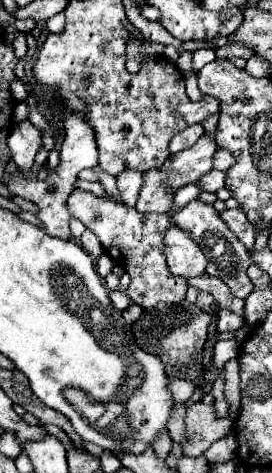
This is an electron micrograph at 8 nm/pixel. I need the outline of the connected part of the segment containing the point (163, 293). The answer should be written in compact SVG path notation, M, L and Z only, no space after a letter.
M78 189L68 197L66 205L72 217L80 219L86 225L86 229L96 233L104 247L104 253L112 257L114 265L130 273L132 283L126 289L126 297L132 299L132 303L140 305L142 309L152 309L160 301L174 305L184 301L188 281L170 273L164 257L164 245L160 243L170 225L168 213L140 213L134 207L118 203L110 197L96 197L88 191Z

